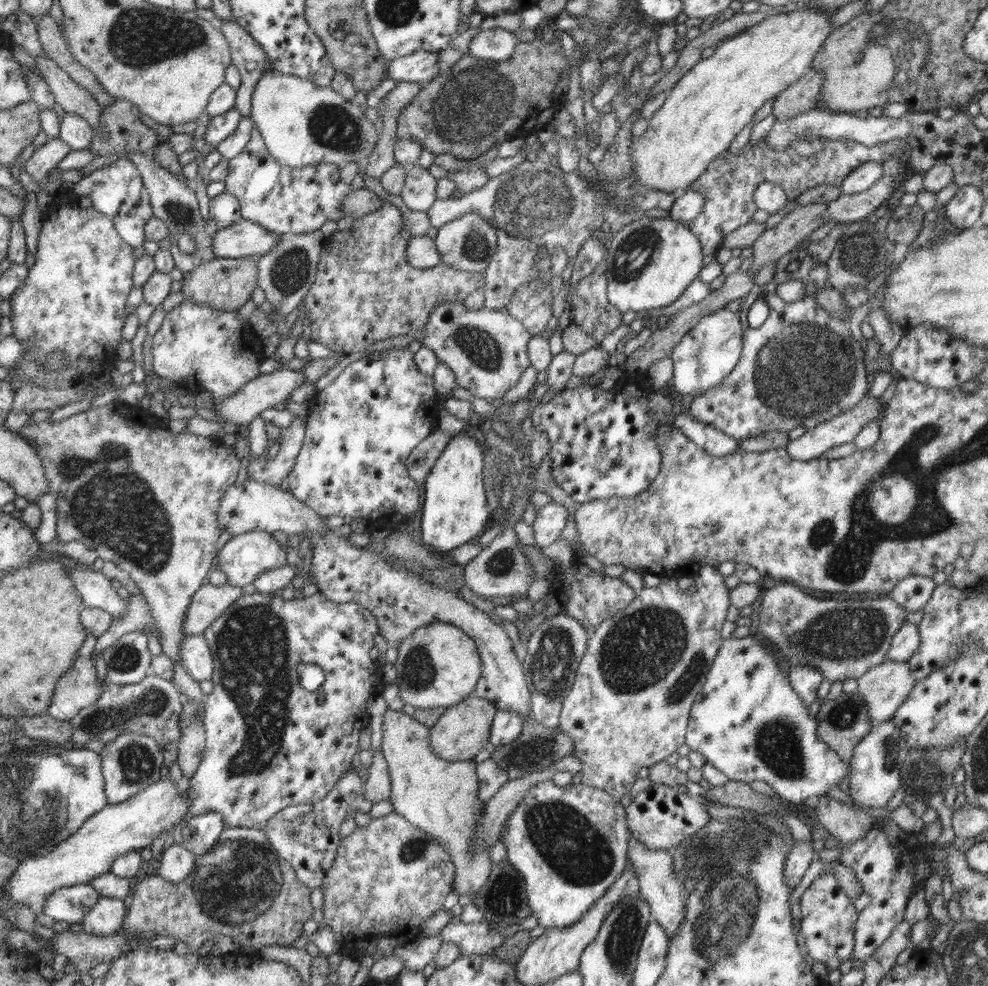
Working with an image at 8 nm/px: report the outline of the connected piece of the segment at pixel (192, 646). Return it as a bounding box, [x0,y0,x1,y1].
[179,635,214,682]

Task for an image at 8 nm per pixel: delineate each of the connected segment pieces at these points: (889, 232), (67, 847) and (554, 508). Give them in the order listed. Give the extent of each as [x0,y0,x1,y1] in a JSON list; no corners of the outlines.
[[886,205,925,244],[3,777,189,913],[532,501,568,548]]

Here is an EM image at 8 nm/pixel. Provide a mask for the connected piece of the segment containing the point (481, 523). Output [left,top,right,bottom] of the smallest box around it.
[421,432,492,554]

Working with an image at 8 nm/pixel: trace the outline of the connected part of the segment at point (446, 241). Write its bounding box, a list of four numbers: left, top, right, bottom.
[435,212,498,272]

